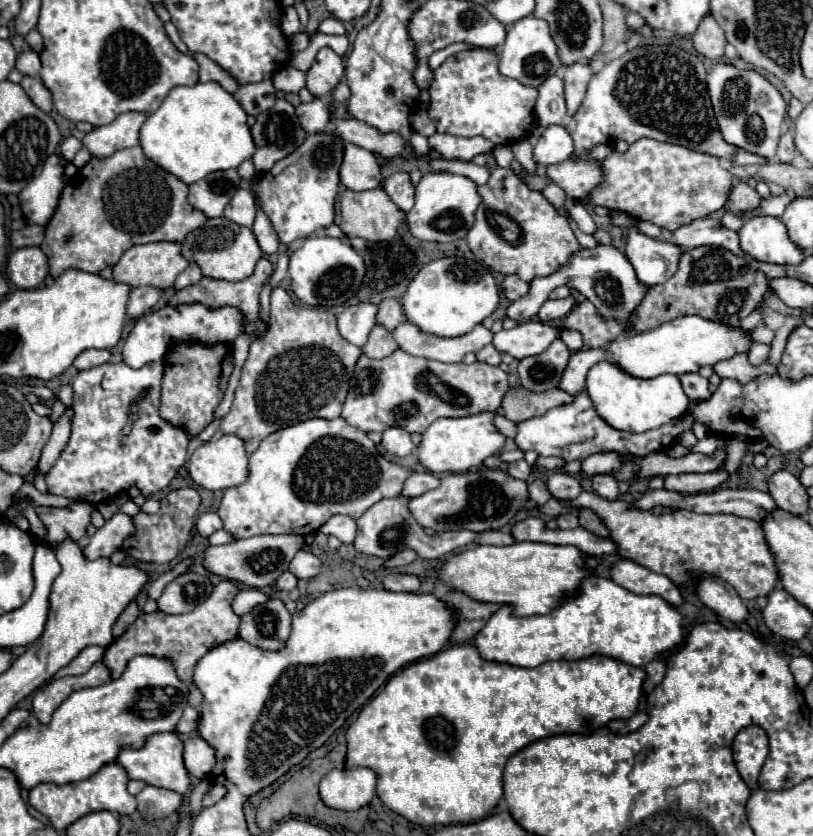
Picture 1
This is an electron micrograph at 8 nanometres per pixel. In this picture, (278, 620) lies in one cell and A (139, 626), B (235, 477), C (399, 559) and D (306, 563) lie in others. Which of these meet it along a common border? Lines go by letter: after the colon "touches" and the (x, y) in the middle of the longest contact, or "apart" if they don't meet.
A: touches (239, 626)
B: apart
C: apart
D: apart

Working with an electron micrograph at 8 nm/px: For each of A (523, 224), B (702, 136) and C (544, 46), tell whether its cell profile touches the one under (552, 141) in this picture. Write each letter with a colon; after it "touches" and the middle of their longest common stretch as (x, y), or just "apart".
A: apart
B: touches (572, 139)
C: apart

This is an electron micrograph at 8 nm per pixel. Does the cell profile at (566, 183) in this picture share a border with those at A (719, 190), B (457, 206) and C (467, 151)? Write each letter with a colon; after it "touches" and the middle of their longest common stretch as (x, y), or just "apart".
A: touches (596, 184)
B: apart
C: apart

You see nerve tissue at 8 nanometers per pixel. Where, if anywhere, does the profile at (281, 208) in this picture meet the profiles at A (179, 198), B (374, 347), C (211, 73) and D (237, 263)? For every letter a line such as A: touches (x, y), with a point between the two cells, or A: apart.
A: apart
B: apart
C: apart
D: apart

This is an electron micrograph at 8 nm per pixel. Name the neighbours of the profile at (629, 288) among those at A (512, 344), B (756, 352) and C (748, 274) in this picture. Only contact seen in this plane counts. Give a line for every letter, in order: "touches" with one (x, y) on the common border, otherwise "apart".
A: touches (526, 320)
B: apart
C: touches (639, 305)

